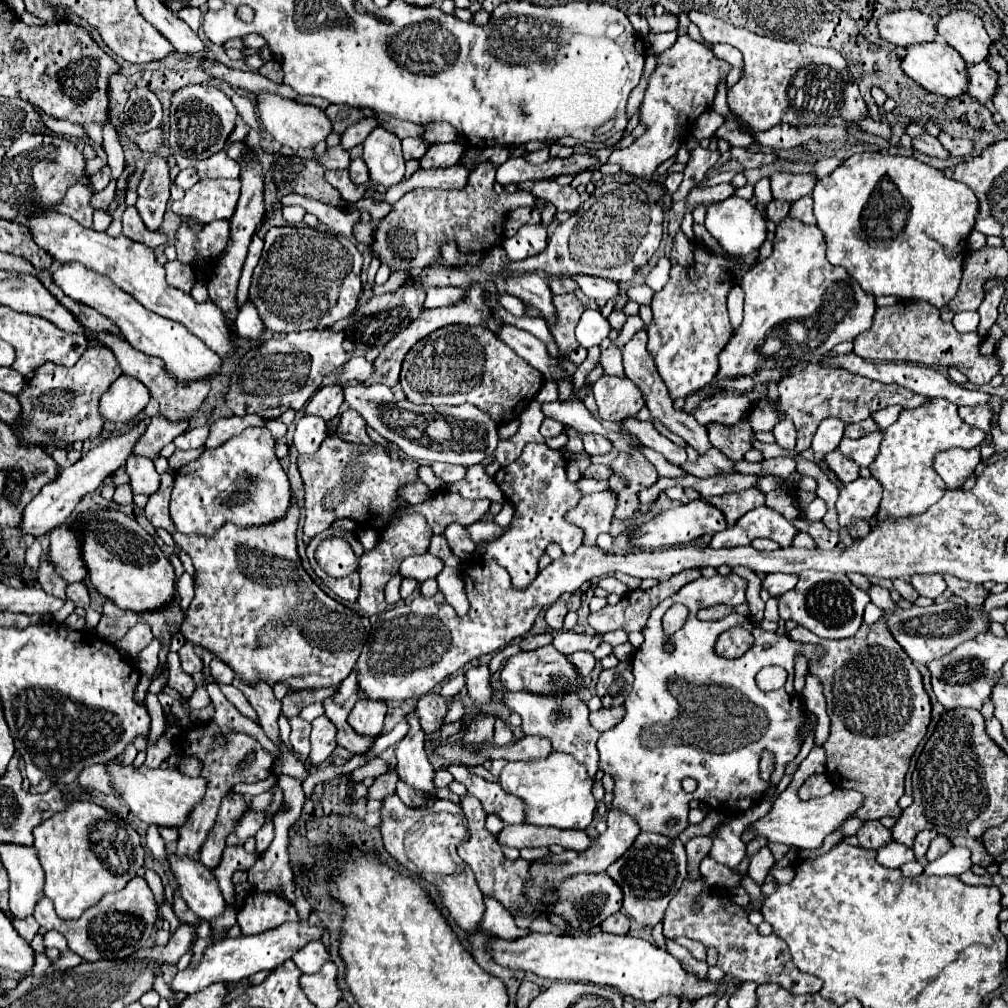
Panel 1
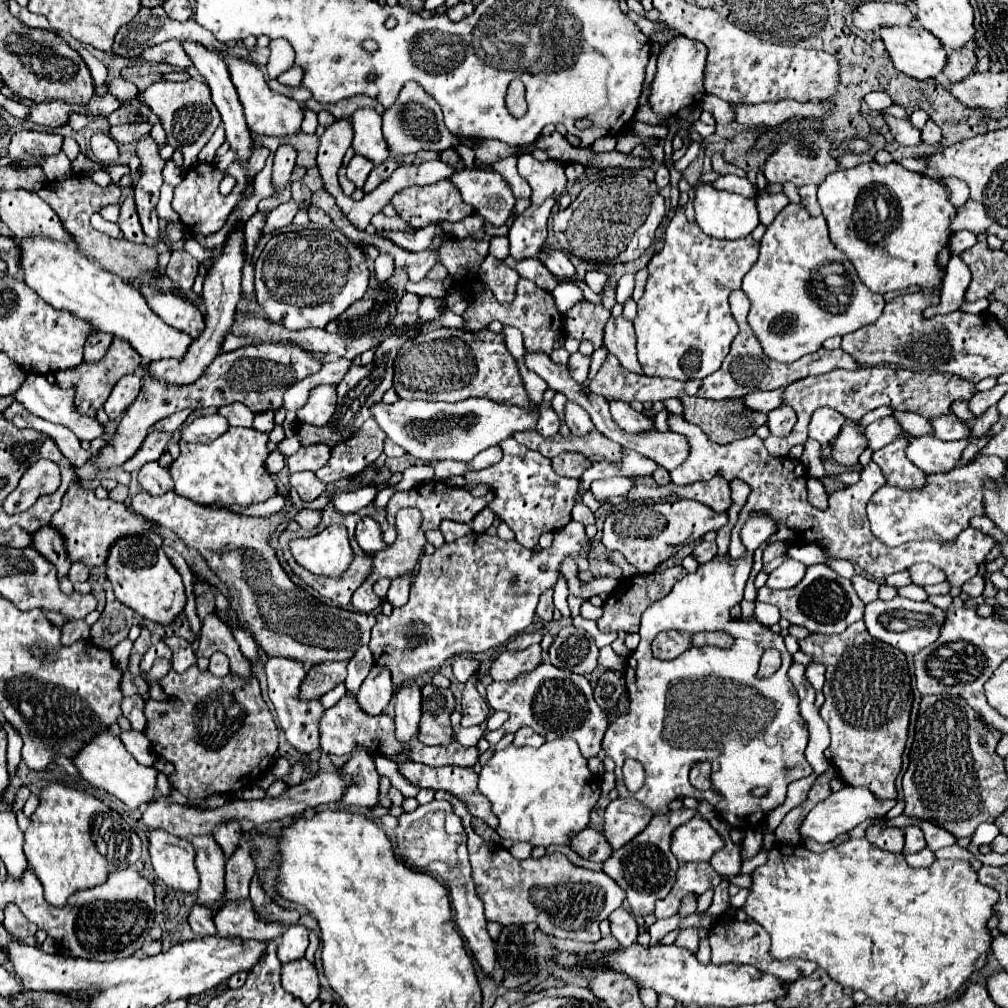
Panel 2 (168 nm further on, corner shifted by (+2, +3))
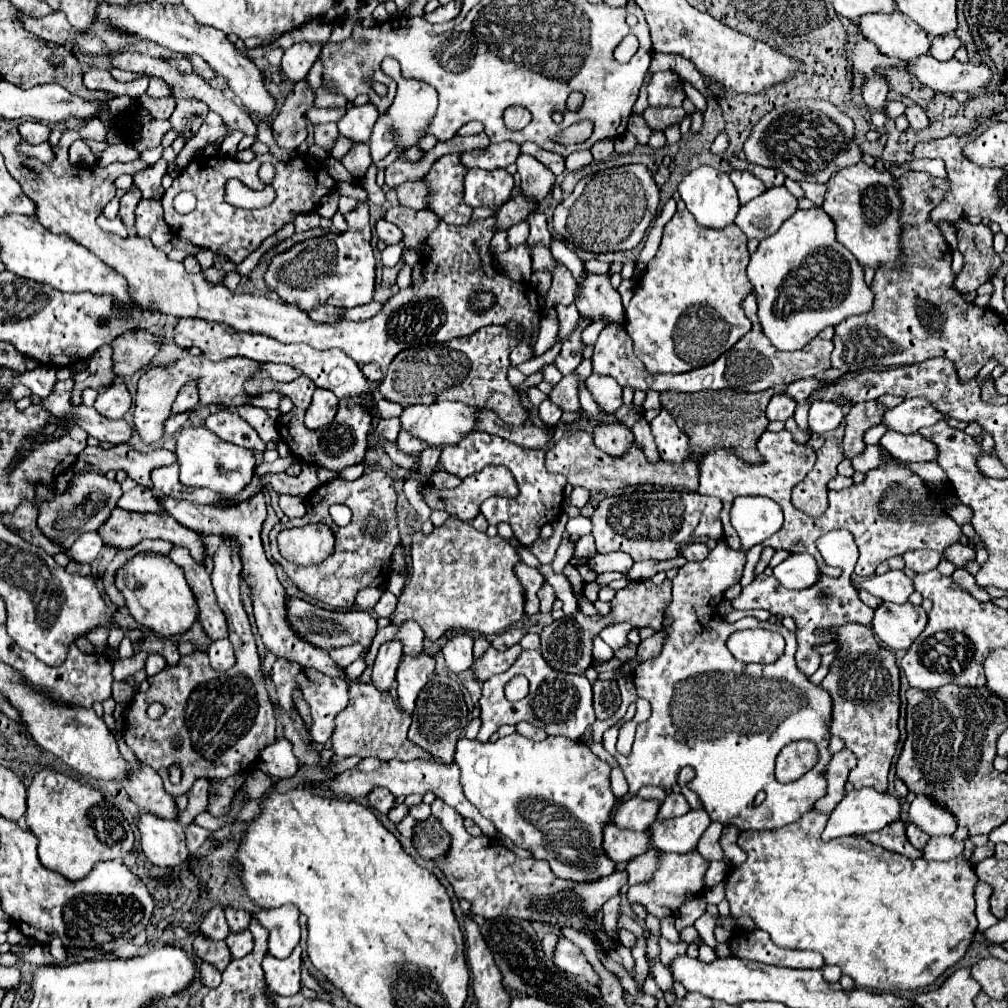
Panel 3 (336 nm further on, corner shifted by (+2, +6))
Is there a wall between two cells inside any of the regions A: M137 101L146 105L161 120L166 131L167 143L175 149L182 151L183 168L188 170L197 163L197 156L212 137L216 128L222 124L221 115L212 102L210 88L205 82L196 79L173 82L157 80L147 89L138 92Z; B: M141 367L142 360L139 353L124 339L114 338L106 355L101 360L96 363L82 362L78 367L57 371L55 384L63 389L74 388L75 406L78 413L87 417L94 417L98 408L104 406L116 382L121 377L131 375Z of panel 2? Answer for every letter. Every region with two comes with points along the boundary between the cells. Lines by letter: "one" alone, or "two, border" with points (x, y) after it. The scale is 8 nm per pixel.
A: one
B: one

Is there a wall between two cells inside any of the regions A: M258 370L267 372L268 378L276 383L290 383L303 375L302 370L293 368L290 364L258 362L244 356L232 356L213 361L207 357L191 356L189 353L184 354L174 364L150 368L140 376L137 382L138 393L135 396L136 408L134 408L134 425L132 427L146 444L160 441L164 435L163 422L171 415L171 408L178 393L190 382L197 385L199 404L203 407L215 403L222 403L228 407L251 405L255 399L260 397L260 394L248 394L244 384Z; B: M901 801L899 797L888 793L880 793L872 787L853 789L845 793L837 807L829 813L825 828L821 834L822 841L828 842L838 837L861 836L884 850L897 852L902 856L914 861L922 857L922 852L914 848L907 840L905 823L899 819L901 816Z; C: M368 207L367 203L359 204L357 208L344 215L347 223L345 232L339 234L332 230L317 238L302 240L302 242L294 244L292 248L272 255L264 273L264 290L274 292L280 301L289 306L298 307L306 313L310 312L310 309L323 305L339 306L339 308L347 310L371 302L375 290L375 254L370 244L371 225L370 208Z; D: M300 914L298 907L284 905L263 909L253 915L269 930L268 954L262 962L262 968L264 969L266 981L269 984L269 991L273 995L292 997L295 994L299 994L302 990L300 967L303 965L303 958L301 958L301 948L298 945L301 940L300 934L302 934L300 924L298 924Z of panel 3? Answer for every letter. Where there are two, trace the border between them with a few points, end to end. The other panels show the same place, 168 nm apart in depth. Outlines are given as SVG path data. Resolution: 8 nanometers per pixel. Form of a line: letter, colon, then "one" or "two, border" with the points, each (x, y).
A: one
B: two, border (899, 819), (886, 824), (879, 830), (867, 831), (860, 835)
C: one
D: two, border (298, 947), (282, 958), (268, 953)

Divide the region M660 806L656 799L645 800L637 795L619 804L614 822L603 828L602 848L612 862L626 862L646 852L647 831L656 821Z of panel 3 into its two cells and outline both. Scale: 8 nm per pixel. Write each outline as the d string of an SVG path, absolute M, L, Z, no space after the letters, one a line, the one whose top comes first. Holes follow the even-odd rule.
M633 796L622 801L615 814L613 826L631 832L647 833L650 825L656 821L661 804L656 799L644 799Z
M613 823L603 828L602 848L612 862L621 863L646 852L649 839L647 833L631 832L614 827Z

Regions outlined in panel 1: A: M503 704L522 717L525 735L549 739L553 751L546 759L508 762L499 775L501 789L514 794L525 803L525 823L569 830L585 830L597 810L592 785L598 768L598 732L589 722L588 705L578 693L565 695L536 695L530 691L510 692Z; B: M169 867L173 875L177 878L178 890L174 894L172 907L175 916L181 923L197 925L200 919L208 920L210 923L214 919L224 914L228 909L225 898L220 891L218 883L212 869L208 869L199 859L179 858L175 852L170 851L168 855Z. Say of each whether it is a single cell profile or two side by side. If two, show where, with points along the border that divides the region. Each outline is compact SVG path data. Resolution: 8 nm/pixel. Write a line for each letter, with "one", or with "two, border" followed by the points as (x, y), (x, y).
A: two, border (553, 751), (558, 750), (571, 755), (585, 768), (587, 774), (592, 779)
B: two, border (177, 892), (187, 906), (199, 919)

